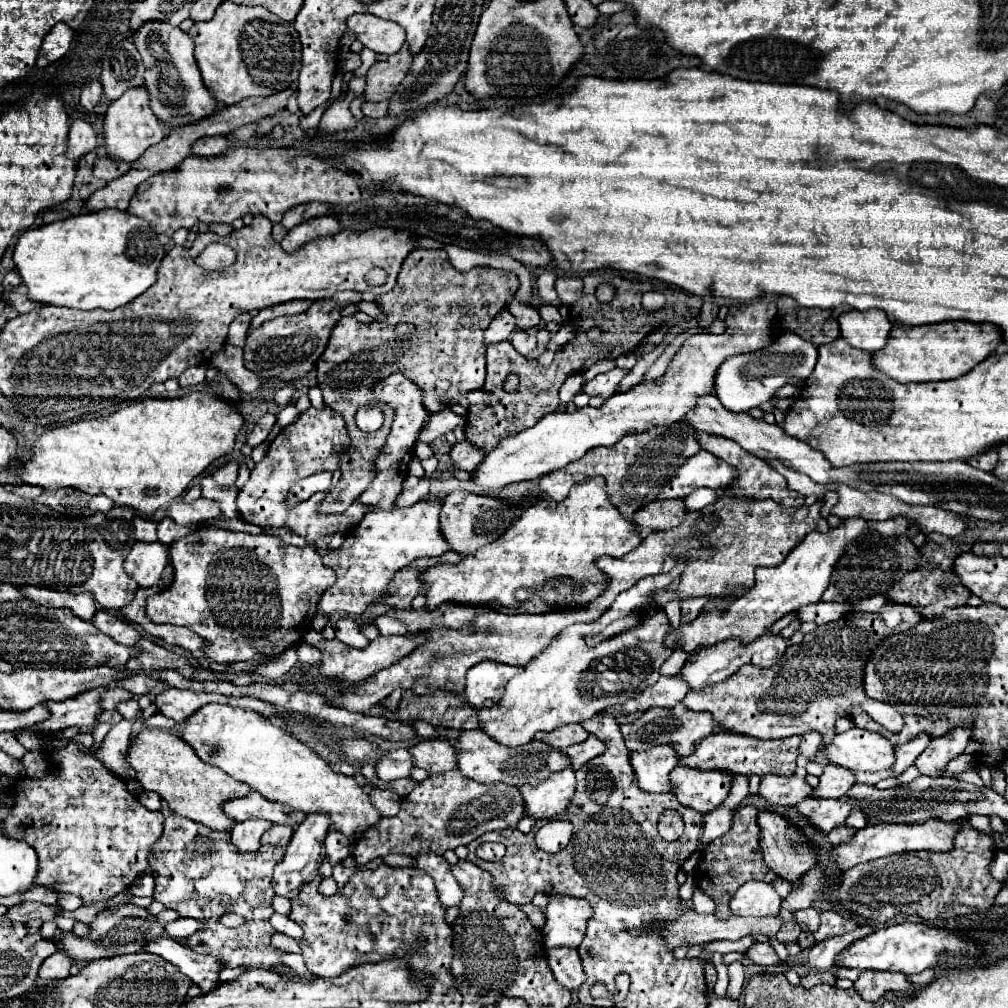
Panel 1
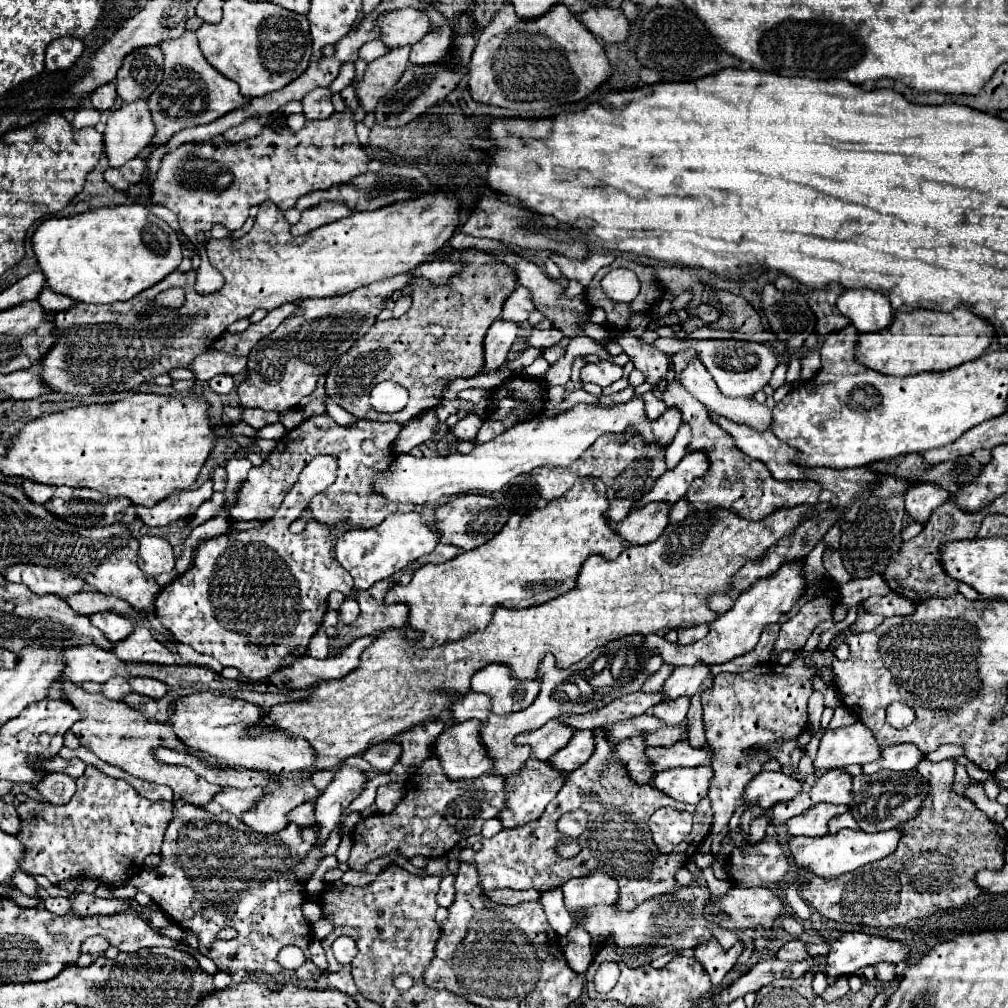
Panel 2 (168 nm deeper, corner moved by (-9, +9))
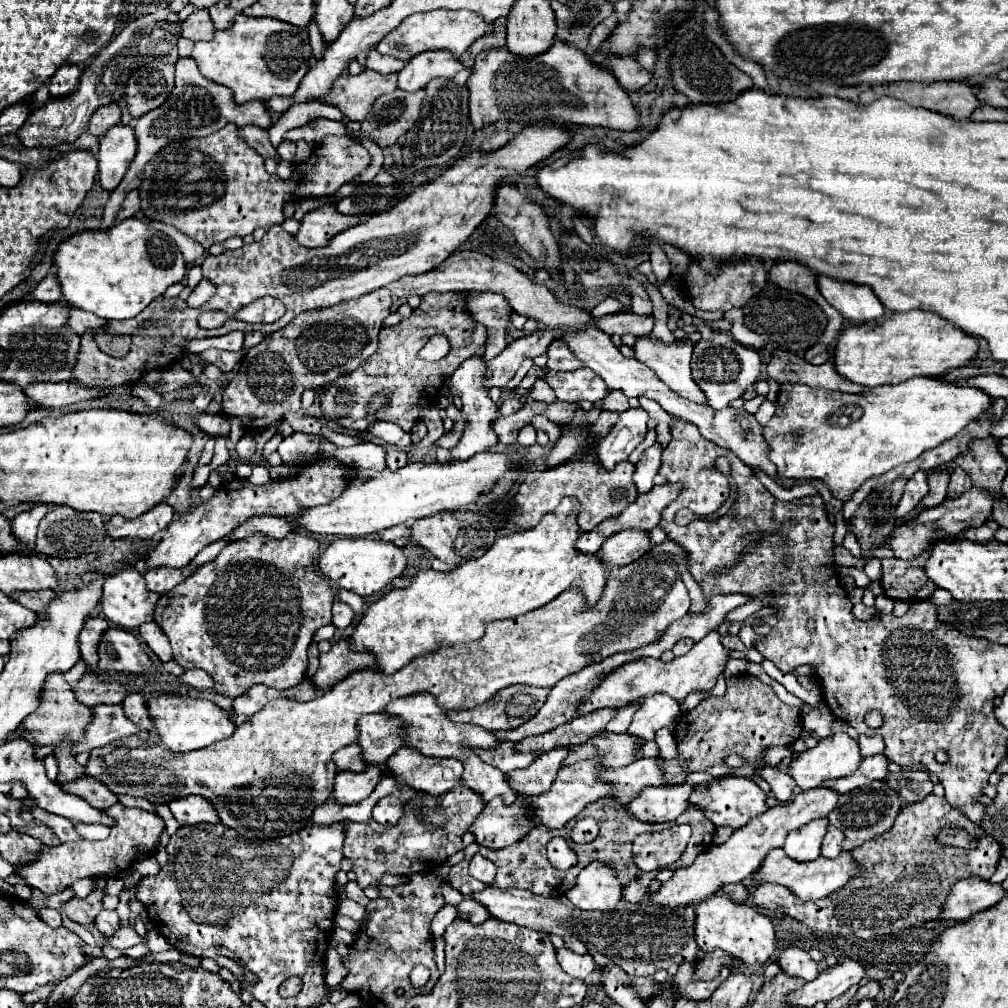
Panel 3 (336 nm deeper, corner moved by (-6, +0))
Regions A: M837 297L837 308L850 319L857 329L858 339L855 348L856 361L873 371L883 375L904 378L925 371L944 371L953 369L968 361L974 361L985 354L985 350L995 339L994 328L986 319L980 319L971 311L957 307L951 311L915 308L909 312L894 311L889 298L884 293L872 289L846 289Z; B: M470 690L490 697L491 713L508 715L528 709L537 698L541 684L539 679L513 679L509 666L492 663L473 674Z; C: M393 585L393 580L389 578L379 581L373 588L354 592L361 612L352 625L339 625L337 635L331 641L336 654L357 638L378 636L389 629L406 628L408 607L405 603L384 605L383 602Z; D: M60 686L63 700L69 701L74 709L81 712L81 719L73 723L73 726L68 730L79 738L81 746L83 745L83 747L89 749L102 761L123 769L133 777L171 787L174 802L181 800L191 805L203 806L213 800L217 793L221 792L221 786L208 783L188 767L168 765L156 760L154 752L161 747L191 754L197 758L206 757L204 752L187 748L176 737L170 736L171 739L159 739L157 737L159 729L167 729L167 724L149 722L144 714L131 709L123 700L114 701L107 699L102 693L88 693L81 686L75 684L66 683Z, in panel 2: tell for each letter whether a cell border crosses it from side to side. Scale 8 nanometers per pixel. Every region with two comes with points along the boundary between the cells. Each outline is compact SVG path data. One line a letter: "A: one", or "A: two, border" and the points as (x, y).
A: two, border (894, 311), (891, 320), (885, 328), (879, 331), (858, 332)
B: one
C: one
D: one

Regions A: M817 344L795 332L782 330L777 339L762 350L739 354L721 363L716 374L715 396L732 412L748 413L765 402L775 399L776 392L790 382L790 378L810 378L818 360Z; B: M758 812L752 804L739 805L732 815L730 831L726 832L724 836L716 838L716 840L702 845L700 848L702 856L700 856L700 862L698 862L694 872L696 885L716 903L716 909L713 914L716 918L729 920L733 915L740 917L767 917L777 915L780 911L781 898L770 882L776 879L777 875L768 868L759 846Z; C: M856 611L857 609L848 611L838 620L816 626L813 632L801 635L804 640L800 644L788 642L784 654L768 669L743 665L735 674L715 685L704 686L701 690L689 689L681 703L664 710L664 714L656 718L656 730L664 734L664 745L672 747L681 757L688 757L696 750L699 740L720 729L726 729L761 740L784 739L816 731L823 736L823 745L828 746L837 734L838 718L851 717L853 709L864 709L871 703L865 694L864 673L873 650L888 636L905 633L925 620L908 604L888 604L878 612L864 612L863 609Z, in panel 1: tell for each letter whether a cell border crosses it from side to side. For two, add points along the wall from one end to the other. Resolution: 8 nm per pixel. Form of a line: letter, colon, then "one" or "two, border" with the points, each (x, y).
A: one
B: two, border (769, 881), (746, 881), (729, 901), (733, 914)
C: two, border (680, 703), (696, 711), (707, 711), (721, 728)

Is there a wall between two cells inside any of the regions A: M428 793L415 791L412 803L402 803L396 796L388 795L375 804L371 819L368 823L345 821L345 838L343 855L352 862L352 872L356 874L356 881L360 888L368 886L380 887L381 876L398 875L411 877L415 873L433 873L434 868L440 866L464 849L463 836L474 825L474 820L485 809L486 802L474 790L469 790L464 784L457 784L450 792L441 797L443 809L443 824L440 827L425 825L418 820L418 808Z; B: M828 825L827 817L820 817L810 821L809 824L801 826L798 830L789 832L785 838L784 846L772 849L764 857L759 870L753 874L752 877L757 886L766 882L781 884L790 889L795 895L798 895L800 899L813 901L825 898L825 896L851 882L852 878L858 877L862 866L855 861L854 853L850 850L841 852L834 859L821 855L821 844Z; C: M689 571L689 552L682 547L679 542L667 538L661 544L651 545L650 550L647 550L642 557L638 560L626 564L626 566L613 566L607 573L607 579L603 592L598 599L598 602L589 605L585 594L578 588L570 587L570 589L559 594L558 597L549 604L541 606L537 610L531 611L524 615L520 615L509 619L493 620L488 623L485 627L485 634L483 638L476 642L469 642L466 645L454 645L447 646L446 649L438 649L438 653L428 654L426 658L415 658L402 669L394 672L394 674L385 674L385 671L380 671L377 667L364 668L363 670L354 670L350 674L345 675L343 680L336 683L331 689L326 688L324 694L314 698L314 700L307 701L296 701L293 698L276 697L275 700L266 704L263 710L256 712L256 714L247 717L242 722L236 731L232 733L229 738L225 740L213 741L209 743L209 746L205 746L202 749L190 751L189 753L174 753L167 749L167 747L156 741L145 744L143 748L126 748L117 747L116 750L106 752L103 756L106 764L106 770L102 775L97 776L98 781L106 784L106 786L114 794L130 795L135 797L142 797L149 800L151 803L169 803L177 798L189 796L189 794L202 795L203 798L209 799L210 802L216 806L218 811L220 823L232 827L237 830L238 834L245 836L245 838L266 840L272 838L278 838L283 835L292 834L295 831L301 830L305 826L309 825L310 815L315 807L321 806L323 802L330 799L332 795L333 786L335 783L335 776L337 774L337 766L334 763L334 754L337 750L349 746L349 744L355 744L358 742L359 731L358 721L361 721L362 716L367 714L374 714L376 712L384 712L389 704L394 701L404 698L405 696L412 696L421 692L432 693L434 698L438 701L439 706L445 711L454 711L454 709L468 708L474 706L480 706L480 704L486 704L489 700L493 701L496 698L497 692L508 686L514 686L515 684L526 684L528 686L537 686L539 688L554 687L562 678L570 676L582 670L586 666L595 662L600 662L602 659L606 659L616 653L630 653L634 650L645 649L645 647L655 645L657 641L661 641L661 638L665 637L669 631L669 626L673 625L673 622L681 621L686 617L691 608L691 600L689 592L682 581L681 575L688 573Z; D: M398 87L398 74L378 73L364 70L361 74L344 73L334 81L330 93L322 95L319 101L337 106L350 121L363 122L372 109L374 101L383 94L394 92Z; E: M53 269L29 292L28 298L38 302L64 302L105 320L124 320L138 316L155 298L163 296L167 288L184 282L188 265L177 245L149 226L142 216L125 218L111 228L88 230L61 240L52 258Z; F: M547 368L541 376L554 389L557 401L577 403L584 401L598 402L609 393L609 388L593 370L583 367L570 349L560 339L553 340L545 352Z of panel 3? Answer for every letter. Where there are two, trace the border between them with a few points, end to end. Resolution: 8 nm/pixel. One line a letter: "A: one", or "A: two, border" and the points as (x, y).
A: two, border (405, 803), (401, 817), (395, 824), (384, 824), (371, 818)
B: two, border (783, 847), (783, 850), (790, 857), (800, 861), (813, 859), (820, 855)
C: one
D: one
E: two, border (52, 270), (54, 271), (56, 284), (63, 301)
F: two, border (582, 367), (570, 371), (556, 371), (546, 368)

